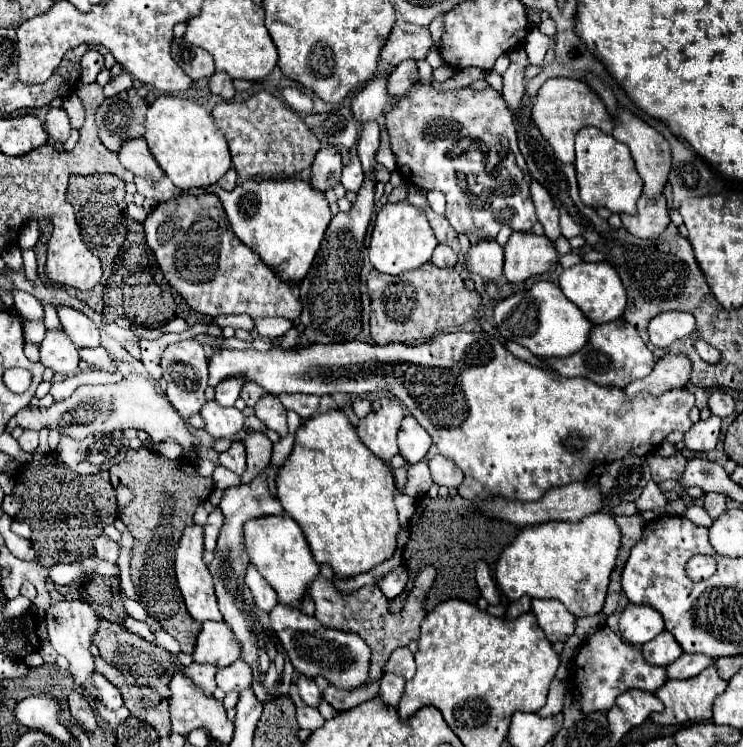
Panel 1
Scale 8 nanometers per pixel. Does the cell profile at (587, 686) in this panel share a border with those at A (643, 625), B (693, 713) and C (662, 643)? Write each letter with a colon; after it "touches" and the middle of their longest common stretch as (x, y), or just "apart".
A: touches (628, 642)
B: touches (661, 685)
C: touches (648, 661)

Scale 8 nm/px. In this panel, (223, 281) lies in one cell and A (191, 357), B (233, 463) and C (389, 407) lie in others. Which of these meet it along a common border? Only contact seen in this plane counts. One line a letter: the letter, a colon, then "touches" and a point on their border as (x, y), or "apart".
A: apart
B: apart
C: apart

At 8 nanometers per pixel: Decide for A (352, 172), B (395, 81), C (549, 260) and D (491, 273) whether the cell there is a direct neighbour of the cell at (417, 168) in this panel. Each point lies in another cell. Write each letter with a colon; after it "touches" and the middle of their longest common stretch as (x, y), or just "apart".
A: apart
B: touches (408, 90)
C: touches (522, 231)
D: touches (482, 238)

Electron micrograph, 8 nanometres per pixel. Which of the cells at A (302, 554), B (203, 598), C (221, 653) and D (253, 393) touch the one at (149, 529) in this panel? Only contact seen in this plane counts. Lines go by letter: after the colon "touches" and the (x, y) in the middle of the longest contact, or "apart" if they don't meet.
A: apart
B: touches (176, 578)
C: touches (196, 638)
D: apart

